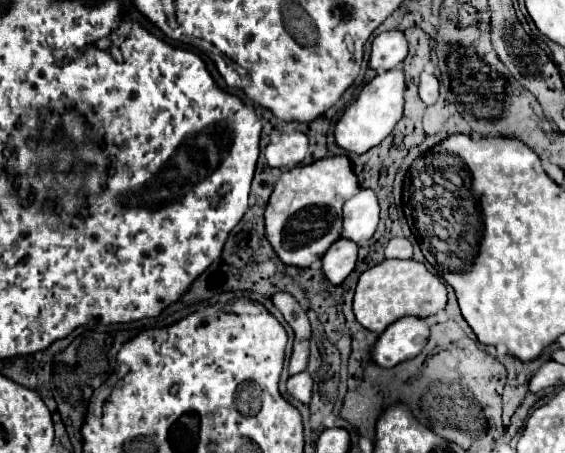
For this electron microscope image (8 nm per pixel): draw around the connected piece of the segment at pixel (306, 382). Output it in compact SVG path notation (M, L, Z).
M307 370L305 372L299 372L299 374L293 374L287 380L287 388L289 388L289 392L297 400L309 404L311 402L311 396L313 396L313 378L311 378L311 374Z

